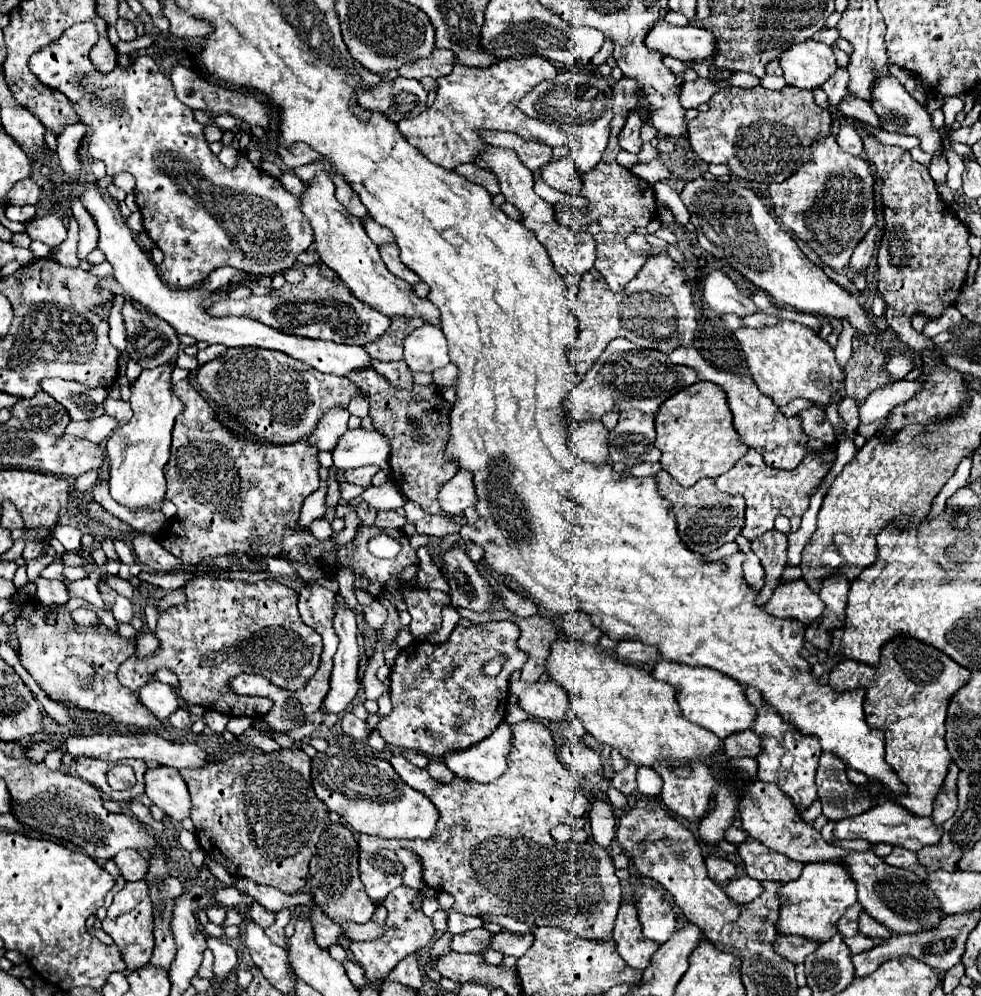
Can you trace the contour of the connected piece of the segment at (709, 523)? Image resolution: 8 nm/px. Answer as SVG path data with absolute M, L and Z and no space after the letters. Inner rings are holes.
M658 472L656 478L658 478L660 494L672 502L680 538L688 548L696 550L698 554L710 554L724 542L732 542L736 538L744 522L744 500L740 500L740 496L730 496L716 490L712 480L708 478L698 480L692 488L684 488L676 484L676 480L666 472ZM716 510L718 510L718 516L716 516Z

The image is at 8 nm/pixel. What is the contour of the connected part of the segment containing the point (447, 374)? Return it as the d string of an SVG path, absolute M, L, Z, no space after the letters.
M448 364L448 366L434 372L434 382L438 386L444 386L444 388L456 388L456 378L458 378L458 366L456 364Z

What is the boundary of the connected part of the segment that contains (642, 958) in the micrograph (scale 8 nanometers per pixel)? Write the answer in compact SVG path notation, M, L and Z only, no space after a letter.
M626 900L620 904L614 924L614 942L618 954L636 970L644 970L652 958L652 952L656 952L658 948L658 944L644 940L634 900Z

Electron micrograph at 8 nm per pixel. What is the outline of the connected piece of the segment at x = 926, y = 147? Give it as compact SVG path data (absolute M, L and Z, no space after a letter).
M888 76L888 78L878 78L876 82L876 88L872 92L872 108L874 112L882 118L882 126L884 130L888 132L902 132L902 134L910 134L910 136L916 136L920 140L920 148L924 152L928 152L930 156L944 156L944 134L940 134L938 128L932 126L932 118L930 114L926 112L926 108L916 102L900 84L894 76Z

